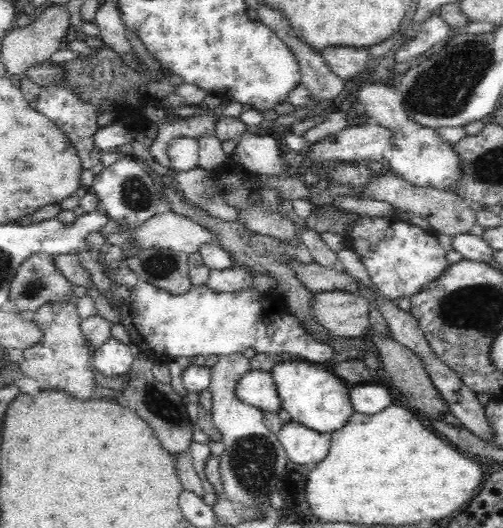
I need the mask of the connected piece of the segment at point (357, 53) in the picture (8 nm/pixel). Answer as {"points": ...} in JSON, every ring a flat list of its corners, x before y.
{"points":[[329,46,319,54,325,59,330,72,342,78,343,81,365,72,365,68,370,67,371,57,367,49]]}

